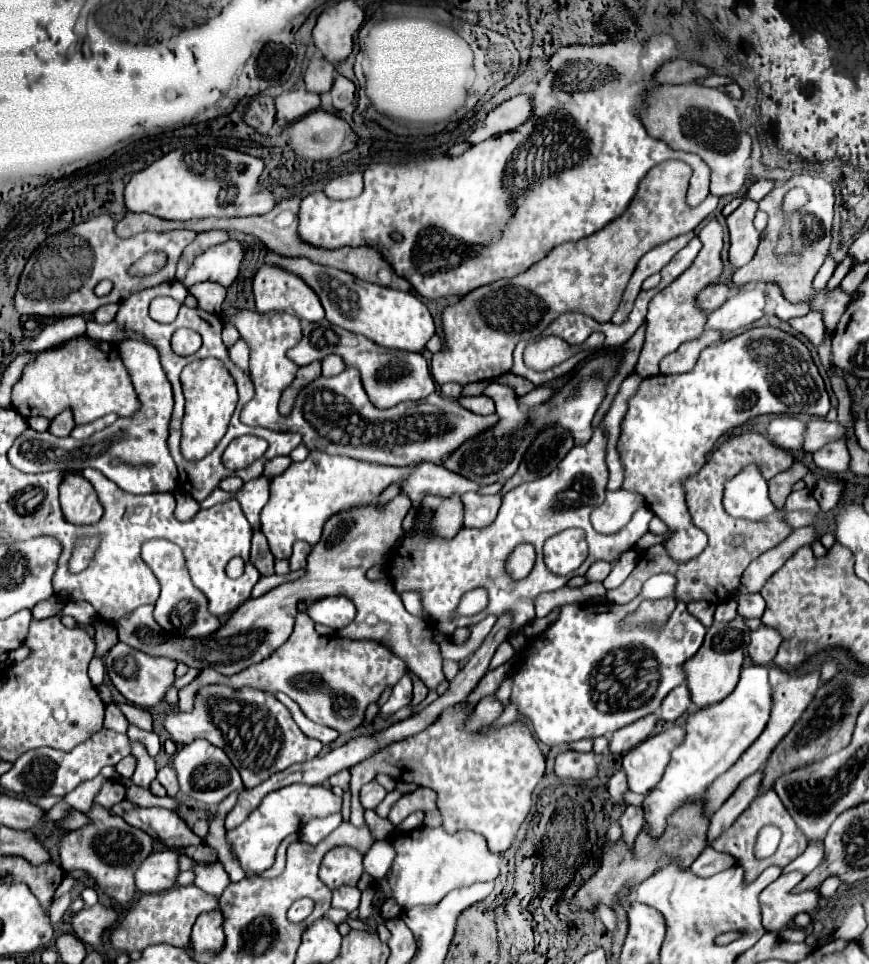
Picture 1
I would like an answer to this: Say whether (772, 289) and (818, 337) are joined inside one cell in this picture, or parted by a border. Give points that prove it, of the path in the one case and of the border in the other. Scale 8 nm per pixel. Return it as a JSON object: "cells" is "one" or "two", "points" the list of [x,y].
{"cells":"two","points":[[788,321],[796,317],[807,315],[810,311]]}

